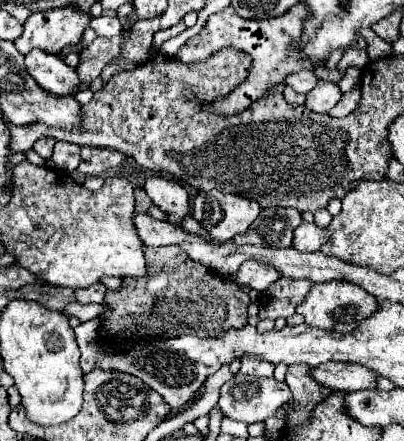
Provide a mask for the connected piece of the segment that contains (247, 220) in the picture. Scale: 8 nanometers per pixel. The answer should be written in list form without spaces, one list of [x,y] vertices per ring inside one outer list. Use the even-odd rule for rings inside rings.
[[[216,190],[200,192],[192,208],[196,222],[216,240],[232,240],[236,234],[244,234],[258,214],[260,206],[254,200]]]

